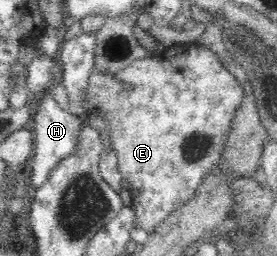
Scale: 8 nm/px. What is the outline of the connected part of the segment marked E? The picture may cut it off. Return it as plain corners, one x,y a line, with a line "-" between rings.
195,43
188,44
174,44
166,46
161,53
148,58
140,58
132,62
125,70
114,73
114,77
122,83
133,86
132,90
128,92
128,96
116,96
116,94
108,94
106,92
106,76
94,70
89,82
88,92
86,92
86,109
88,109
88,117
90,115
102,115
104,120
107,120
108,127
110,127
110,141
112,142
111,148
117,156
117,168
121,172
121,178
130,182
128,190
133,196
132,209
136,213
134,220
134,227
142,228
148,234
152,234
155,228
166,218
172,215
172,212
183,208
192,198
196,198
196,189
202,184
203,178
208,173
217,173
219,171
219,162
223,155
228,134
232,130
232,121
234,120
240,104
244,98
244,90
239,85
238,80
232,75
225,66
220,62
219,58
206,46
198,45

